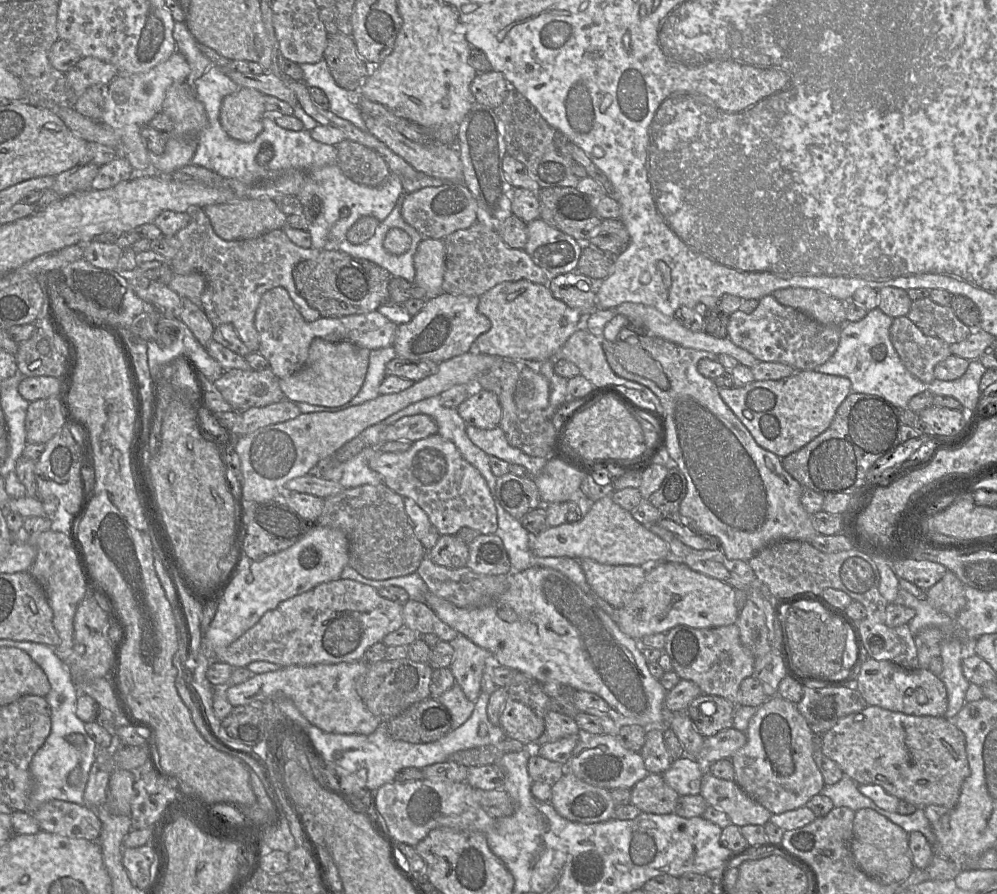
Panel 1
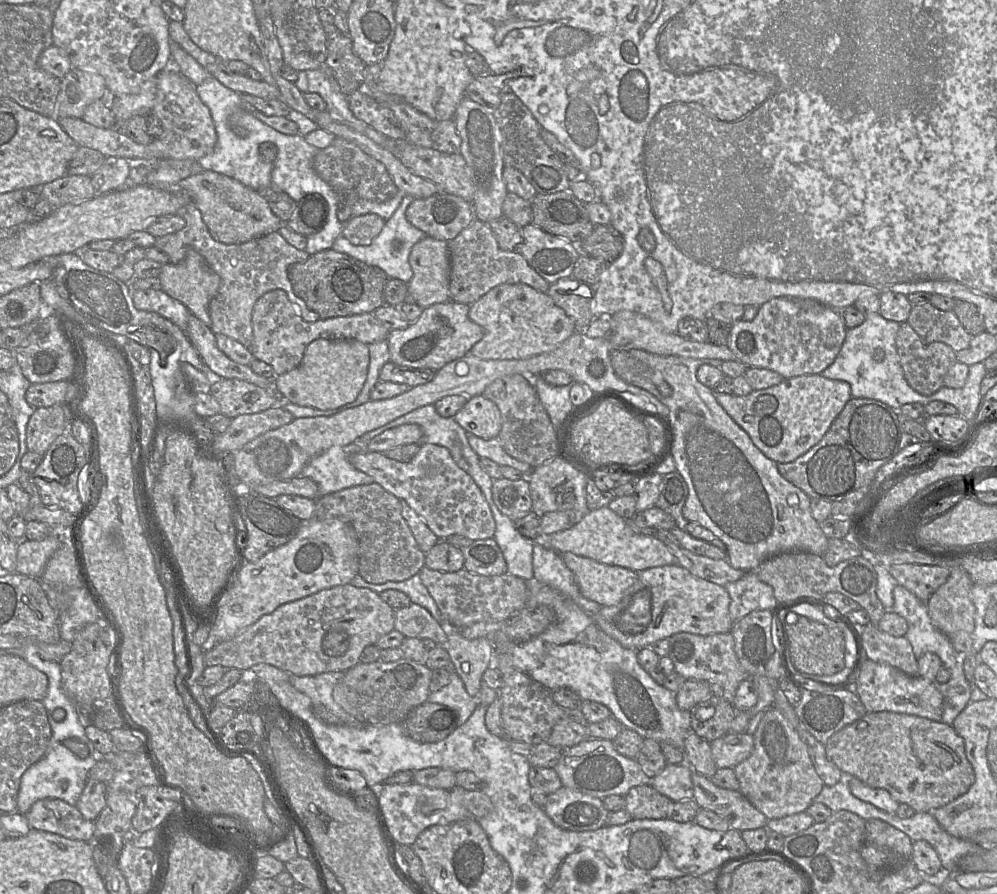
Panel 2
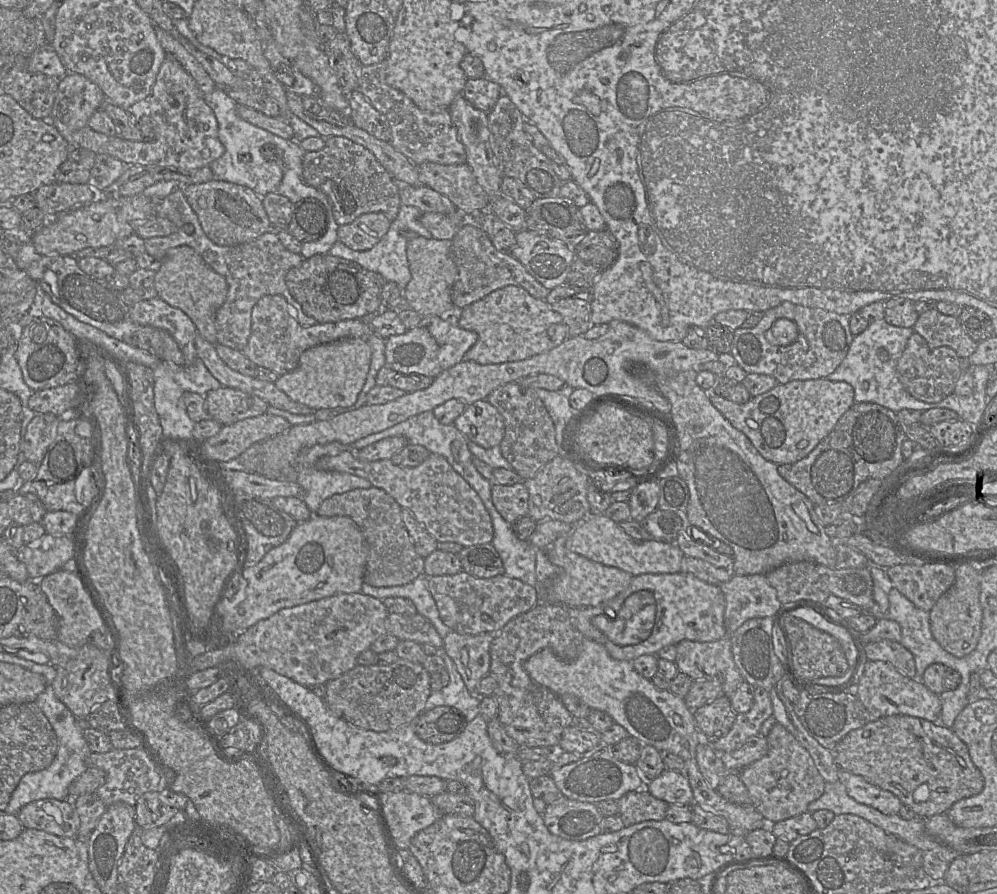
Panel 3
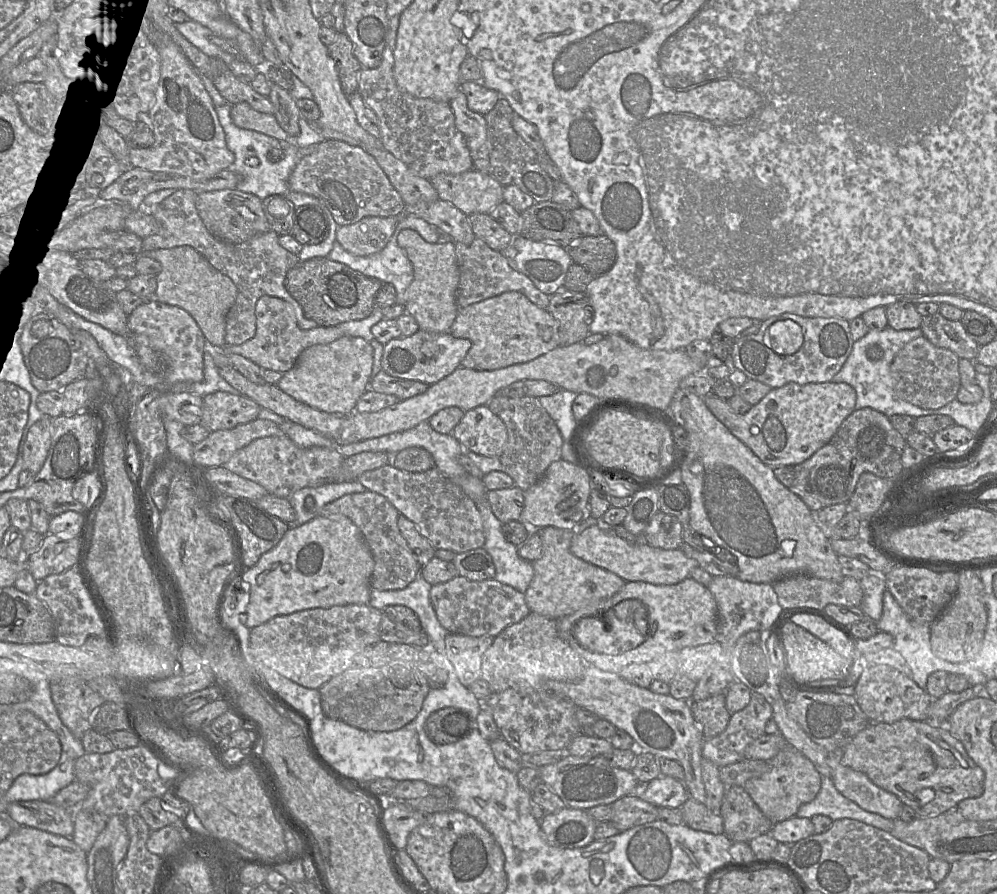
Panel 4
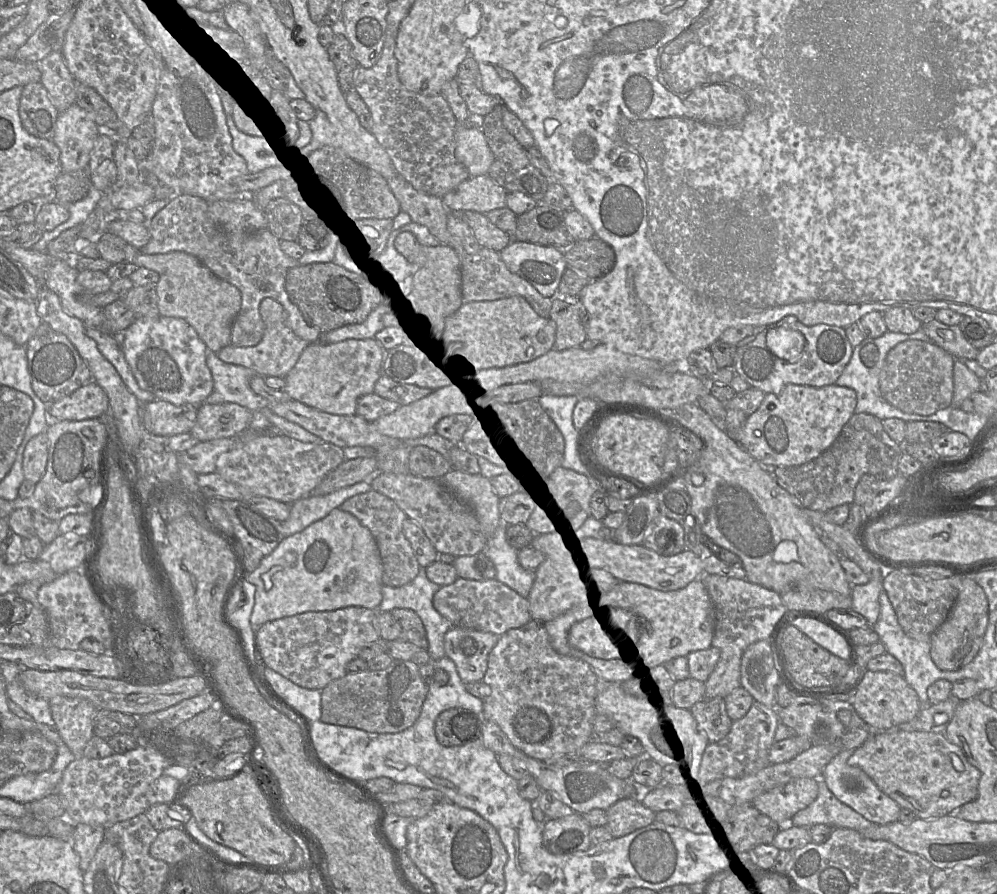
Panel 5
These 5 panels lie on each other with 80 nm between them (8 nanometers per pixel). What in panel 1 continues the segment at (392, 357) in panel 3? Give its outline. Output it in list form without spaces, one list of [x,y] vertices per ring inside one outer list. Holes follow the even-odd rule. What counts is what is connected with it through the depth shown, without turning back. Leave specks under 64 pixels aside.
[[[446,292],[426,300],[423,309],[412,317],[411,321],[398,326],[393,343],[397,356],[412,361],[428,359],[439,364],[474,350],[475,340],[491,328],[491,321],[479,313],[478,303],[479,297],[452,295]]]

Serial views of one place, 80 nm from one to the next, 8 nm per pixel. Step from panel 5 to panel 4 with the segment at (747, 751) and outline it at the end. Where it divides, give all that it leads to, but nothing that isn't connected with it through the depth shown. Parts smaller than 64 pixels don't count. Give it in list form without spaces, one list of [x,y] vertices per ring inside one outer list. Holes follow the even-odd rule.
[[[752,692],[748,706],[731,715],[725,731],[716,737],[705,739],[703,758],[719,767],[745,760],[746,748],[766,734],[766,724],[772,717],[771,705],[761,694]]]

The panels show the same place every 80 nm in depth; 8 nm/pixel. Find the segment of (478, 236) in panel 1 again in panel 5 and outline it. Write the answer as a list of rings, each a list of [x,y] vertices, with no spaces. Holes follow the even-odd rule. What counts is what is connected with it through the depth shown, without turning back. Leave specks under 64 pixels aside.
[[[481,247],[476,254],[461,258],[462,297],[464,303],[494,301],[511,296],[523,297],[543,318],[550,318],[552,299],[540,294],[530,283],[512,273],[501,259],[500,253]]]

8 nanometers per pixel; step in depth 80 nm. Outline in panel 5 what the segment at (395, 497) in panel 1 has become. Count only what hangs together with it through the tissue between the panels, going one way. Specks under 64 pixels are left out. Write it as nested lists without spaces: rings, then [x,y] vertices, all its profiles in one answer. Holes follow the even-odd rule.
[[[371,489],[350,497],[339,508],[354,515],[375,538],[383,565],[384,586],[401,587],[417,576],[420,565],[403,531],[403,523],[407,516],[393,500]]]

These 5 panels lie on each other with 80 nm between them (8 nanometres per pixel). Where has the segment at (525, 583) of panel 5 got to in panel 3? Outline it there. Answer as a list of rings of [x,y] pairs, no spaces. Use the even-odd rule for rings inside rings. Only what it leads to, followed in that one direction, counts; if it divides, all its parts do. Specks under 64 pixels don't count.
[[[495,507],[486,509],[493,524],[492,545],[499,554],[504,567],[504,574],[522,582],[537,586],[536,549],[530,541],[516,537],[511,524],[499,514]]]

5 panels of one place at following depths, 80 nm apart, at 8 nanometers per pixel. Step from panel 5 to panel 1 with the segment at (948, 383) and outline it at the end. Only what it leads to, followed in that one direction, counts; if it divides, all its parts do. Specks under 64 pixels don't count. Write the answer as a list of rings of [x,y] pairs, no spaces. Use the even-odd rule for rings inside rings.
[[[907,316],[893,318],[890,339],[907,370],[924,383],[935,379],[935,366],[952,354],[950,344],[924,334]]]

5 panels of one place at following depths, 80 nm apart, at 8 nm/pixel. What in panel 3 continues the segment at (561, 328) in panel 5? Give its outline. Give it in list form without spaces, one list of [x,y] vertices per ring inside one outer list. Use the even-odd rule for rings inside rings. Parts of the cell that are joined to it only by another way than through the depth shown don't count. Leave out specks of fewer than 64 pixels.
[[[568,283],[557,286],[546,299],[569,328],[569,336],[584,335],[594,325],[591,320],[593,287],[581,288]]]

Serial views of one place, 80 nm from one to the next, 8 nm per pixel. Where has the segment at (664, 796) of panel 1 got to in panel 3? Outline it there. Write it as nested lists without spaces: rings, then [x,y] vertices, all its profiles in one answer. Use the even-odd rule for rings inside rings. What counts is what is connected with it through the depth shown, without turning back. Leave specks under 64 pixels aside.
[[[631,791],[619,800],[619,815],[625,827],[647,820],[663,820],[669,804],[652,796],[648,791]]]

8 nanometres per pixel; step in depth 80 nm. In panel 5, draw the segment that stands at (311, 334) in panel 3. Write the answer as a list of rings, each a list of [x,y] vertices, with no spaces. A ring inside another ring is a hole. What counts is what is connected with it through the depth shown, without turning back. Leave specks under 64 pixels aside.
[[[264,298],[259,305],[259,313],[265,325],[261,341],[252,347],[228,345],[219,350],[217,356],[225,363],[244,366],[264,377],[285,377],[310,343],[296,336],[286,325],[287,312],[276,300]]]

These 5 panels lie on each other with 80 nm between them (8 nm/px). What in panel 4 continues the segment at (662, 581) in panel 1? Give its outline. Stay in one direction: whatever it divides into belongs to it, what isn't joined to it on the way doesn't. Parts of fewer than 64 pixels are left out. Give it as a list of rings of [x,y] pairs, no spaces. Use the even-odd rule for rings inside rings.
[[[688,577],[683,581],[672,585],[655,585],[642,581],[626,582],[625,585],[610,598],[602,600],[601,602],[591,603],[570,615],[554,620],[557,621],[557,627],[561,638],[569,643],[569,645],[580,655],[584,662],[601,670],[619,674],[621,670],[629,664],[649,663],[655,658],[660,658],[664,653],[669,651],[680,651],[685,647],[695,647],[715,642],[717,634],[717,613],[718,607],[710,590],[703,584]]]

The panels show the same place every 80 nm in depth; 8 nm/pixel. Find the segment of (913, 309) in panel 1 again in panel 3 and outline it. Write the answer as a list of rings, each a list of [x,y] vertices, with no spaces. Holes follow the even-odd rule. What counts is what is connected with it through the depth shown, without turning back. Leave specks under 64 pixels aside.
[[[936,307],[918,315],[913,330],[918,332],[930,347],[950,347],[960,358],[969,358],[978,346],[965,332],[958,317],[945,315]]]

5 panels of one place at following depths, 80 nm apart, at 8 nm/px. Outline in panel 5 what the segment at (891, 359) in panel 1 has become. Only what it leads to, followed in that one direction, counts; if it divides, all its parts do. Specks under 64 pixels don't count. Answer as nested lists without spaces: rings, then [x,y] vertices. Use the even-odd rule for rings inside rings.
[[[921,327],[921,329],[912,334],[886,331],[878,338],[866,337],[863,342],[853,348],[851,359],[839,378],[836,380],[835,384],[839,386],[850,387],[855,390],[857,394],[857,405],[855,408],[855,413],[869,413],[876,416],[880,420],[885,420],[887,418],[899,418],[904,420],[906,423],[913,421],[925,421],[924,415],[905,413],[892,406],[882,397],[880,392],[879,376],[887,354],[898,343],[907,340],[921,340],[928,343],[933,343],[933,341],[924,333]]]

